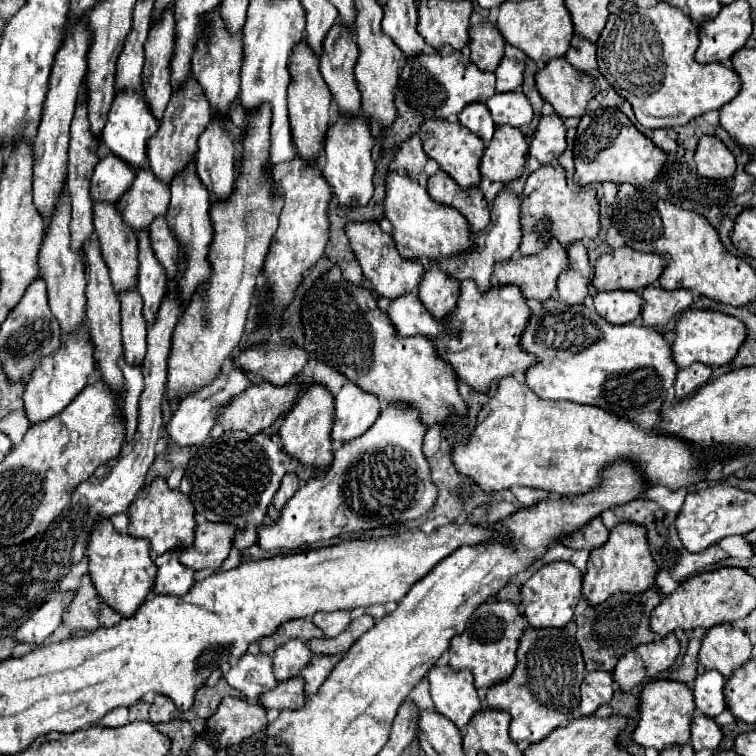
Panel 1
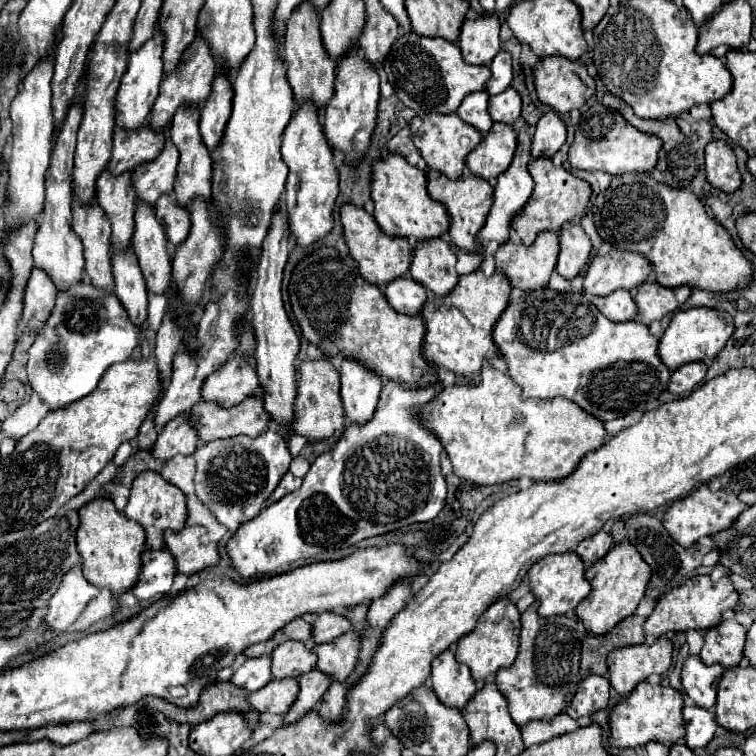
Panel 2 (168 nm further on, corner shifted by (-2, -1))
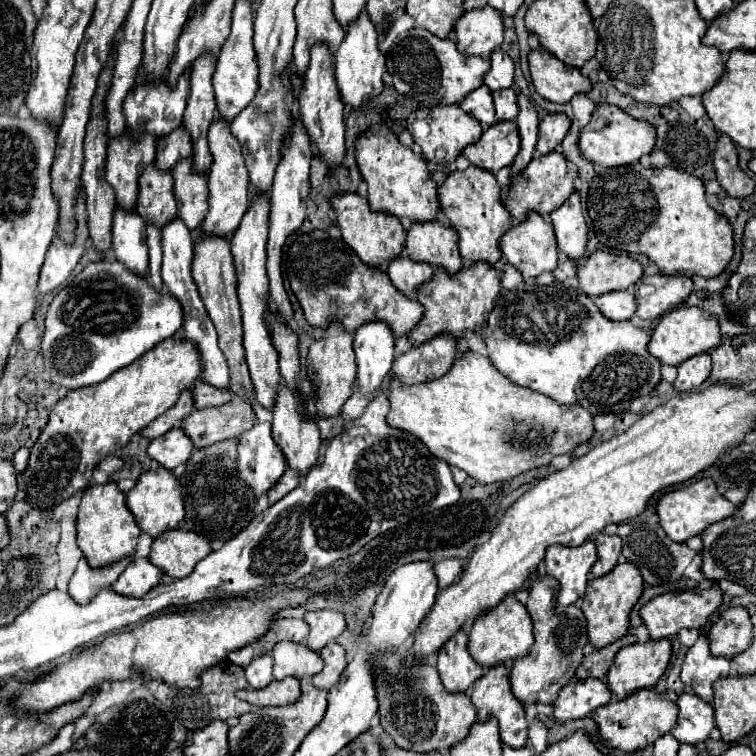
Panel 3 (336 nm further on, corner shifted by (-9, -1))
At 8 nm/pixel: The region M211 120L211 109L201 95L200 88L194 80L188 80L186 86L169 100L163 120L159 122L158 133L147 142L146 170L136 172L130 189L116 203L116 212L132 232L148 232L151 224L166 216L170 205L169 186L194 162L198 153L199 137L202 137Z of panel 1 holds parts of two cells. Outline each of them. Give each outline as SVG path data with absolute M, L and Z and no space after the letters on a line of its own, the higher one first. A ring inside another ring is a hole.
M188 80L186 86L169 100L163 120L159 122L158 133L147 142L147 167L152 169L156 180L170 186L171 182L189 169L198 153L199 137L202 137L211 120L211 109L201 95L200 88L194 80Z
M152 169L136 172L130 189L116 203L116 212L132 232L148 232L150 225L166 216L170 205L170 188L152 174Z

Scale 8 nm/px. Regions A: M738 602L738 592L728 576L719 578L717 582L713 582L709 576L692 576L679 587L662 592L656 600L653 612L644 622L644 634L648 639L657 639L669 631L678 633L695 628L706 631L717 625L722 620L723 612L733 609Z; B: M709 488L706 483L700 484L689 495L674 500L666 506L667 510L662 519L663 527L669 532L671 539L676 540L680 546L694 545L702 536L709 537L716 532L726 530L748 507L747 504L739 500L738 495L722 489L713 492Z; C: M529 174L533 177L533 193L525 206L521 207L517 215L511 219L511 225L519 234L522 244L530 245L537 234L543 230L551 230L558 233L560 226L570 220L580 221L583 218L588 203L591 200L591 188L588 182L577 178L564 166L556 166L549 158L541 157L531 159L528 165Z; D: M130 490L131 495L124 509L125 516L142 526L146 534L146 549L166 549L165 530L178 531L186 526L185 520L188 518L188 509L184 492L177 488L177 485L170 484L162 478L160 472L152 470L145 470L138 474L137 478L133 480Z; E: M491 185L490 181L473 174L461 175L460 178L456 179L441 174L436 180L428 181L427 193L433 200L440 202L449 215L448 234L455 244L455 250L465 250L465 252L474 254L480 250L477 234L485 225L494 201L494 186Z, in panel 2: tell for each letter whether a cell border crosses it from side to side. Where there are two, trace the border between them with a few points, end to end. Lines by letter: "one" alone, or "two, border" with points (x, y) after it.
A: one
B: one
C: one
D: one
E: one

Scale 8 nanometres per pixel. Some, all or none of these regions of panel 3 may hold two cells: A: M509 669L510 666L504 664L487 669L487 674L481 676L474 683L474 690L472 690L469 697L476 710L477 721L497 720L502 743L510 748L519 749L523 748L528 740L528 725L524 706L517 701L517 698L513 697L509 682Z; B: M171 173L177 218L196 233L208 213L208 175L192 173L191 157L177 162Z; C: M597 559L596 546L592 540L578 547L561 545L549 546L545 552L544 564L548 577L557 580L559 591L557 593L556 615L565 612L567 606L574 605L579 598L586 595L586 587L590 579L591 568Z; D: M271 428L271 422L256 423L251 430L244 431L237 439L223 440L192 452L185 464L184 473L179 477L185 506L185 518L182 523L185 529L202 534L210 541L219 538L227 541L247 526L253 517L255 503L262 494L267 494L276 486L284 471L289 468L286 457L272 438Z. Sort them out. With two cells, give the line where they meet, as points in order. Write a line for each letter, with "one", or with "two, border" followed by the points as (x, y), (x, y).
A: one
B: one
C: one
D: two, border (237, 439), (234, 463), (235, 475), (251, 491), (252, 497), (256, 501)

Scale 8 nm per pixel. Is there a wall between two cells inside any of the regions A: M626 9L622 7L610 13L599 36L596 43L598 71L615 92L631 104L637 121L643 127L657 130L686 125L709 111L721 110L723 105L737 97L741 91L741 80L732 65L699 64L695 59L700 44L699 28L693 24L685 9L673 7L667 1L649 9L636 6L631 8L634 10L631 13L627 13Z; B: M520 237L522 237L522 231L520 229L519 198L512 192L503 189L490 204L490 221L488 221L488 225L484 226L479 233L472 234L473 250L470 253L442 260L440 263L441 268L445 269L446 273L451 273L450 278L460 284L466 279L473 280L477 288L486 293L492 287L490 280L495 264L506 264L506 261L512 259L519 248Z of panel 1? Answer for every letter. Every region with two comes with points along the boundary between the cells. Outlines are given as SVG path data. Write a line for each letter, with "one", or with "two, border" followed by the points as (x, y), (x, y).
A: one
B: one

